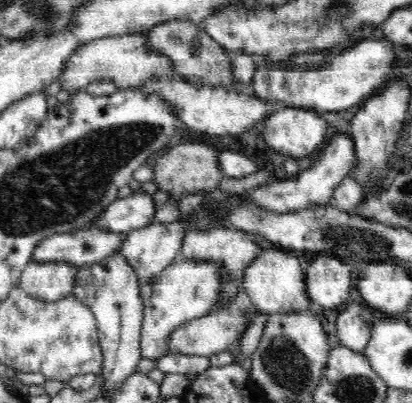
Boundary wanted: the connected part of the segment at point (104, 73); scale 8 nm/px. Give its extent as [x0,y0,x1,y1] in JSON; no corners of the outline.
[62,33,176,93]

